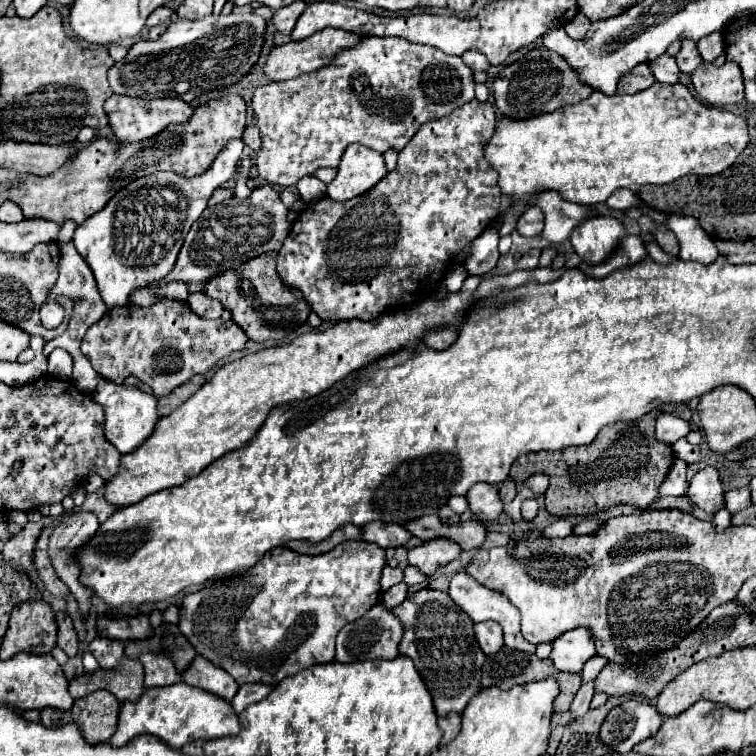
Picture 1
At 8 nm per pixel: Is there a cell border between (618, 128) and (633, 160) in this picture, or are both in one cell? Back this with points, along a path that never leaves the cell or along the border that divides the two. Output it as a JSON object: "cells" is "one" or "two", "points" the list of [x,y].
{"cells":"one","points":[[624,144],[639,154]]}

